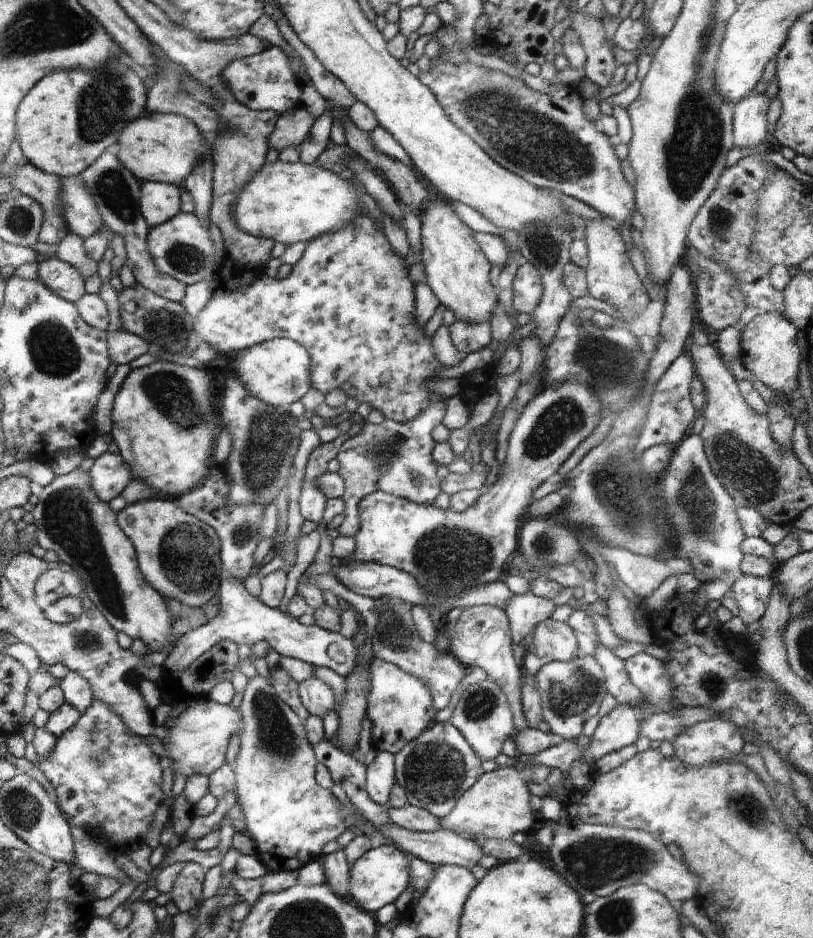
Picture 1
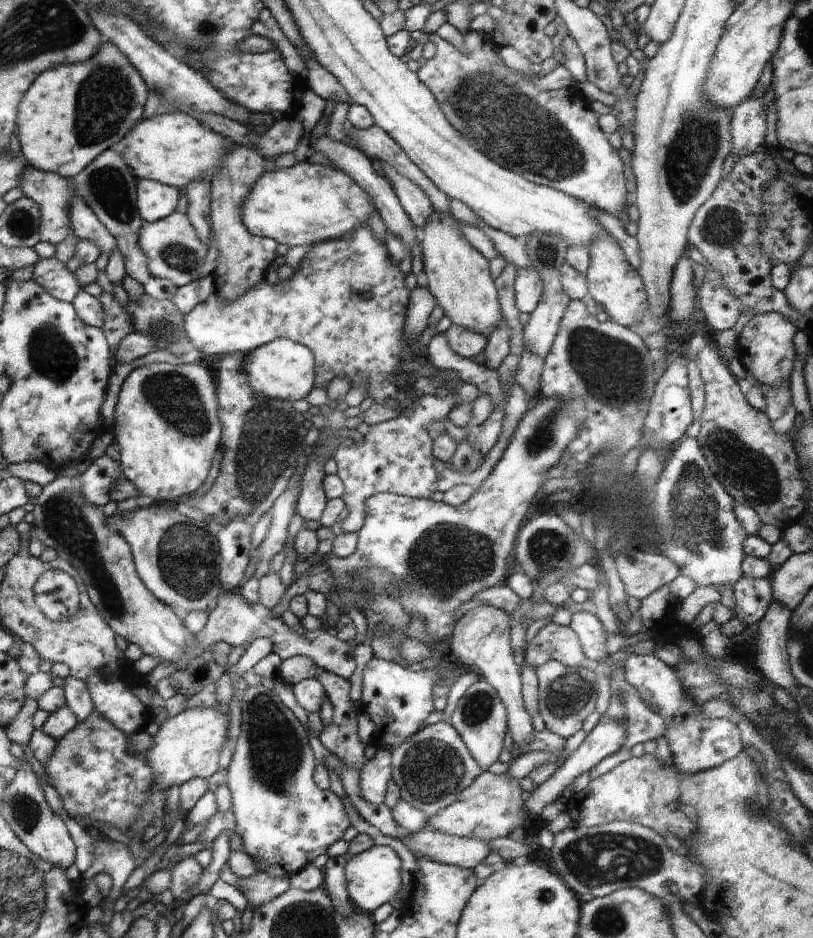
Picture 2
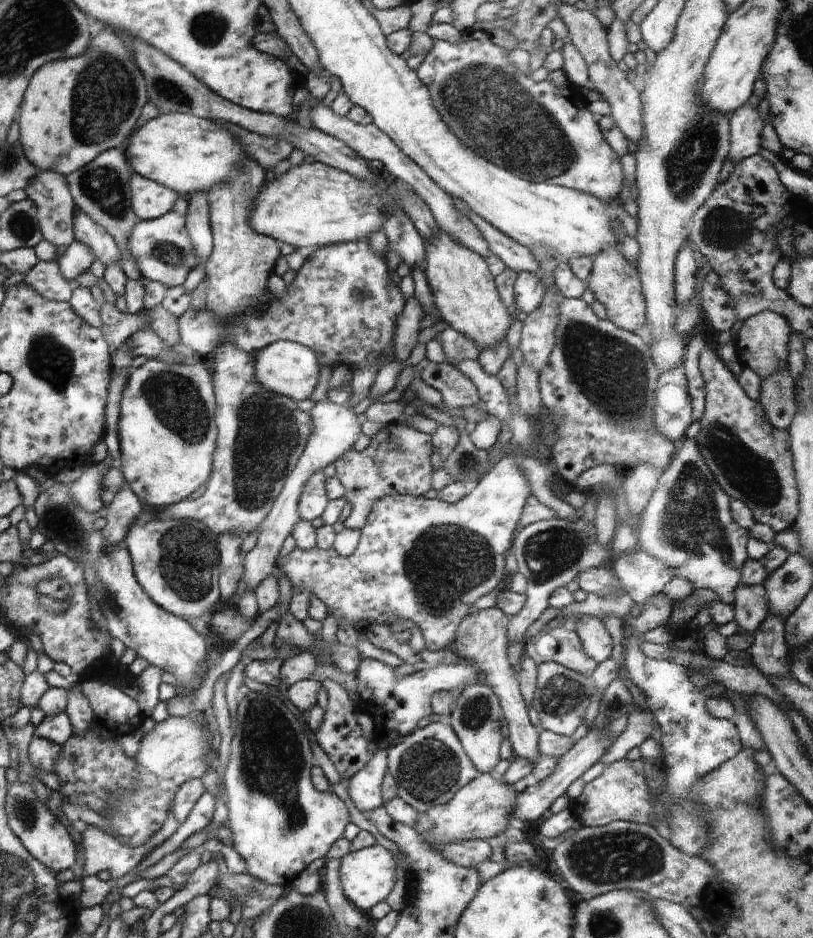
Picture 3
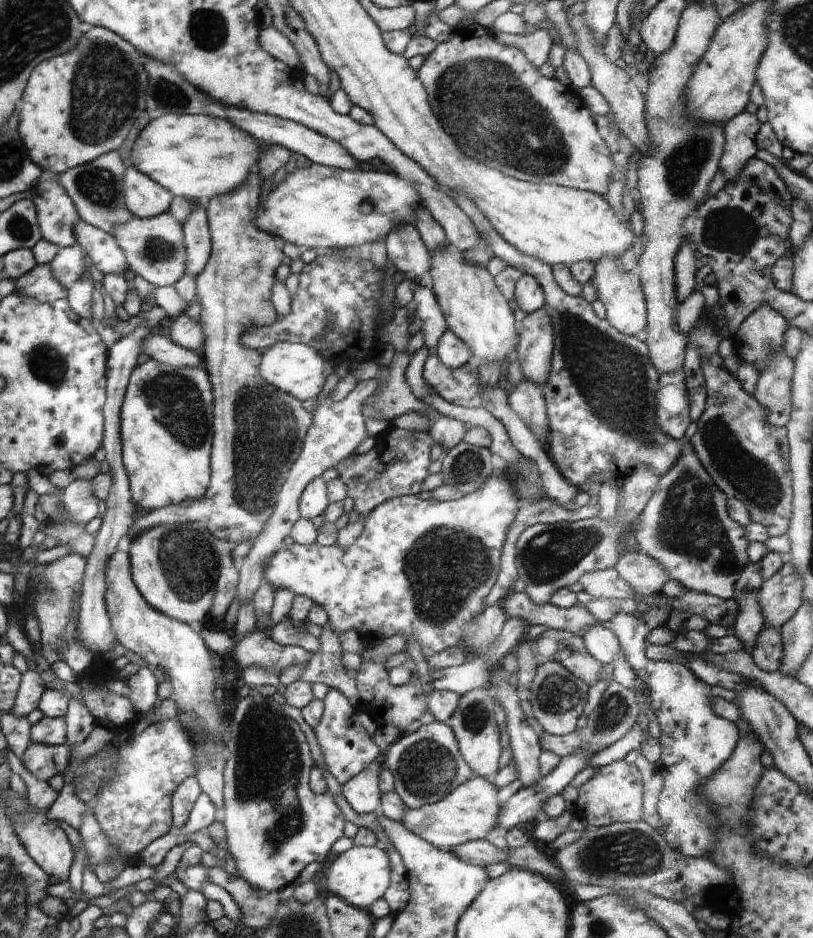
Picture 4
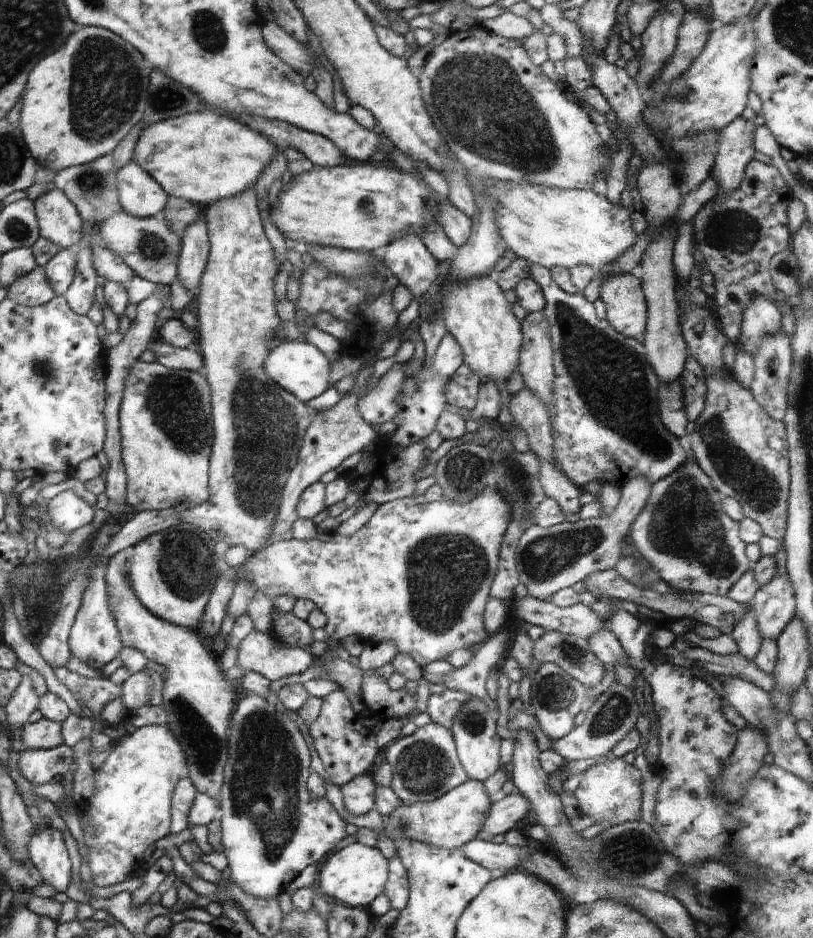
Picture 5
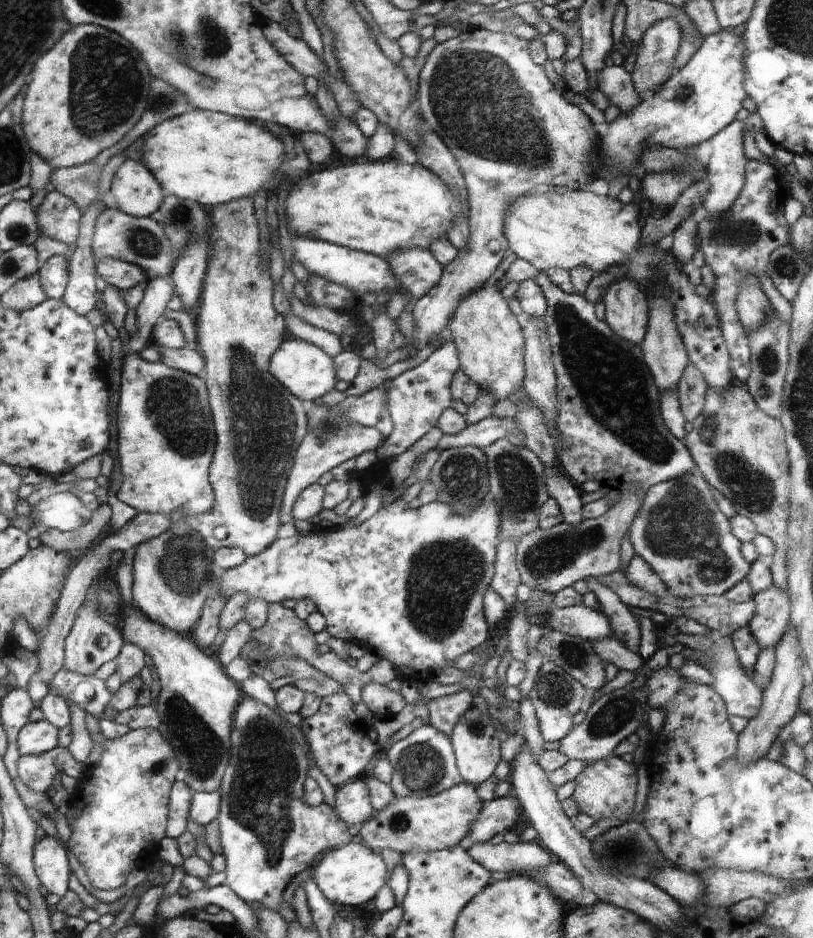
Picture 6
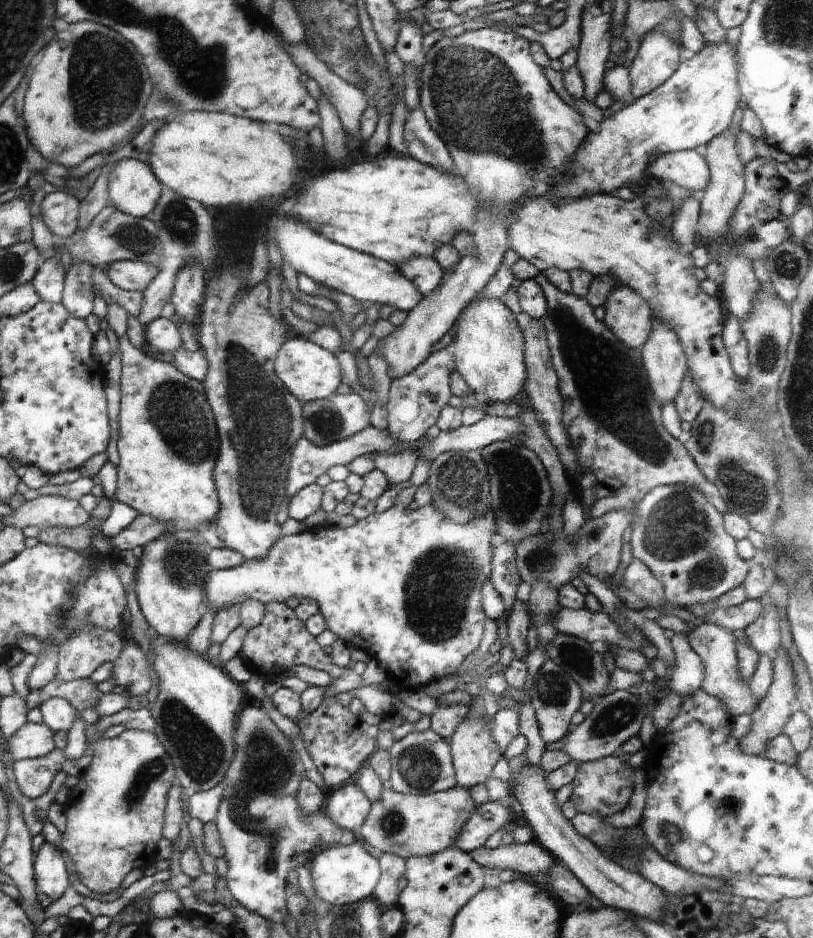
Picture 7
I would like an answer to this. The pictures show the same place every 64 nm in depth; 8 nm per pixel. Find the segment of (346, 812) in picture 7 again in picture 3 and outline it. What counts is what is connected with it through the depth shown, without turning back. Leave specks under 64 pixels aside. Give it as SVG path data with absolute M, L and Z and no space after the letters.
M376 749L366 766L344 783L350 800L364 814L383 806L382 782L388 773L387 758L386 749Z

